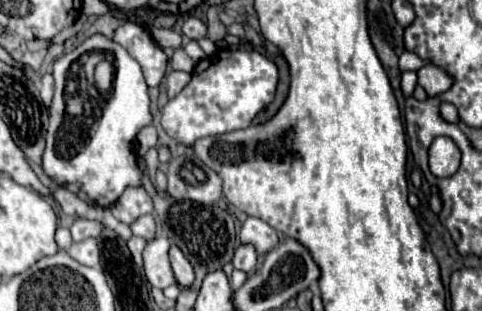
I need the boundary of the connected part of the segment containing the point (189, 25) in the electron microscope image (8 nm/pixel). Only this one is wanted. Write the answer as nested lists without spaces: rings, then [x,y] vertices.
[[[189,16],[189,18],[185,20],[185,24],[183,24],[183,34],[185,34],[187,38],[191,38],[191,40],[203,38],[203,36],[207,34],[207,26],[205,26],[199,18]]]

